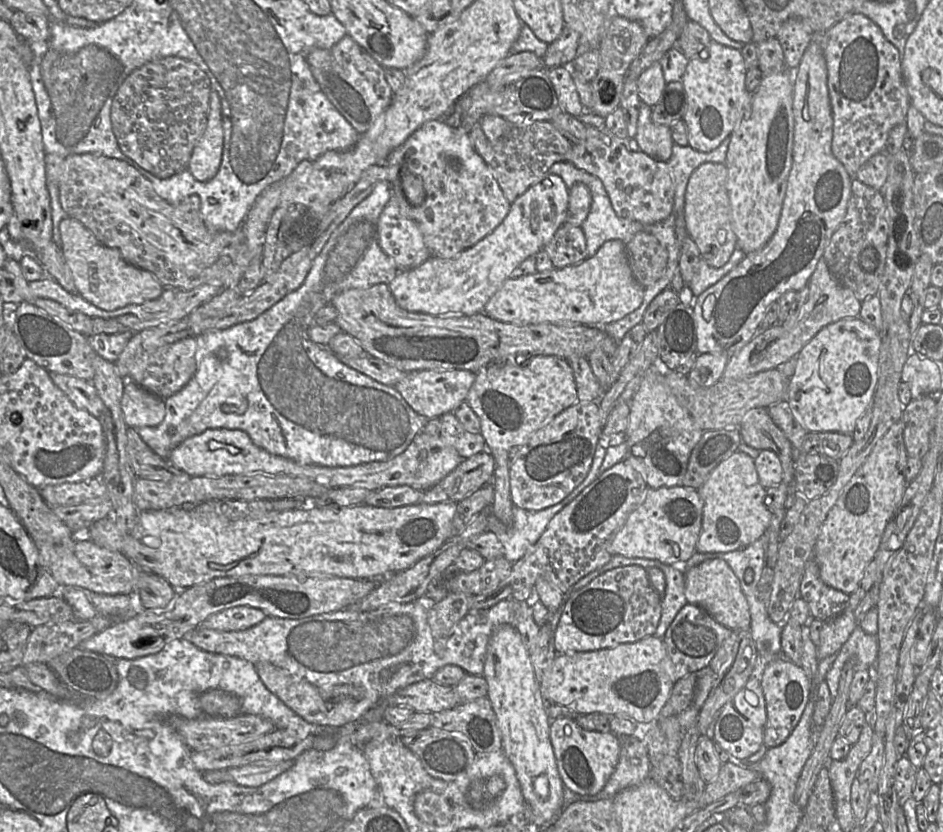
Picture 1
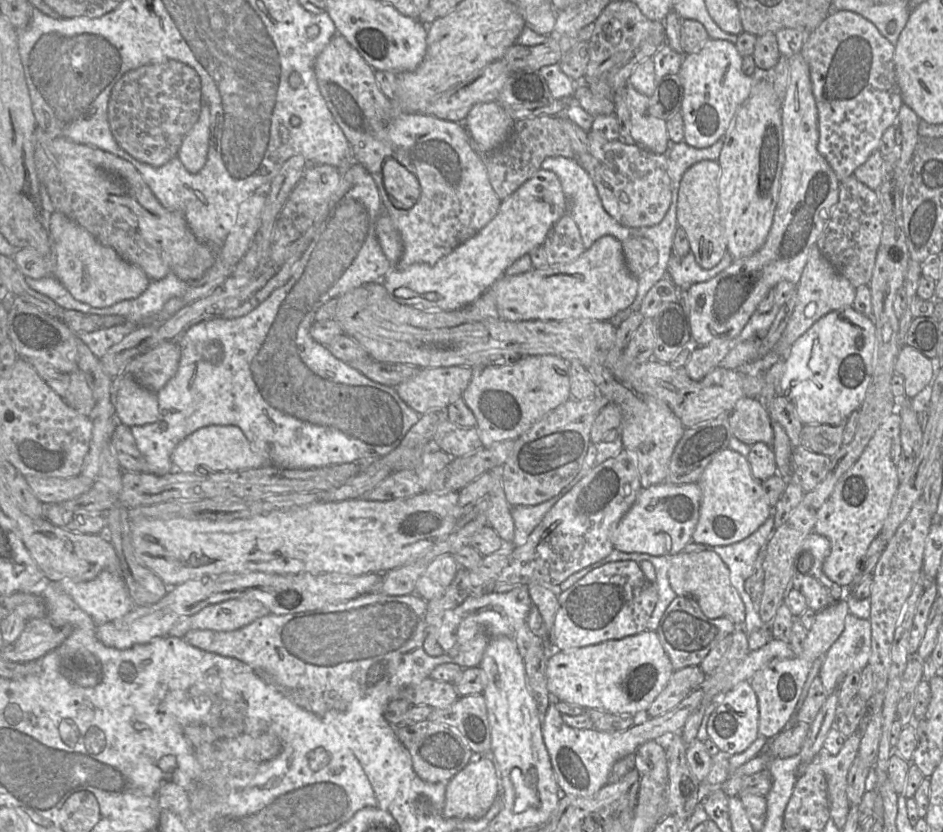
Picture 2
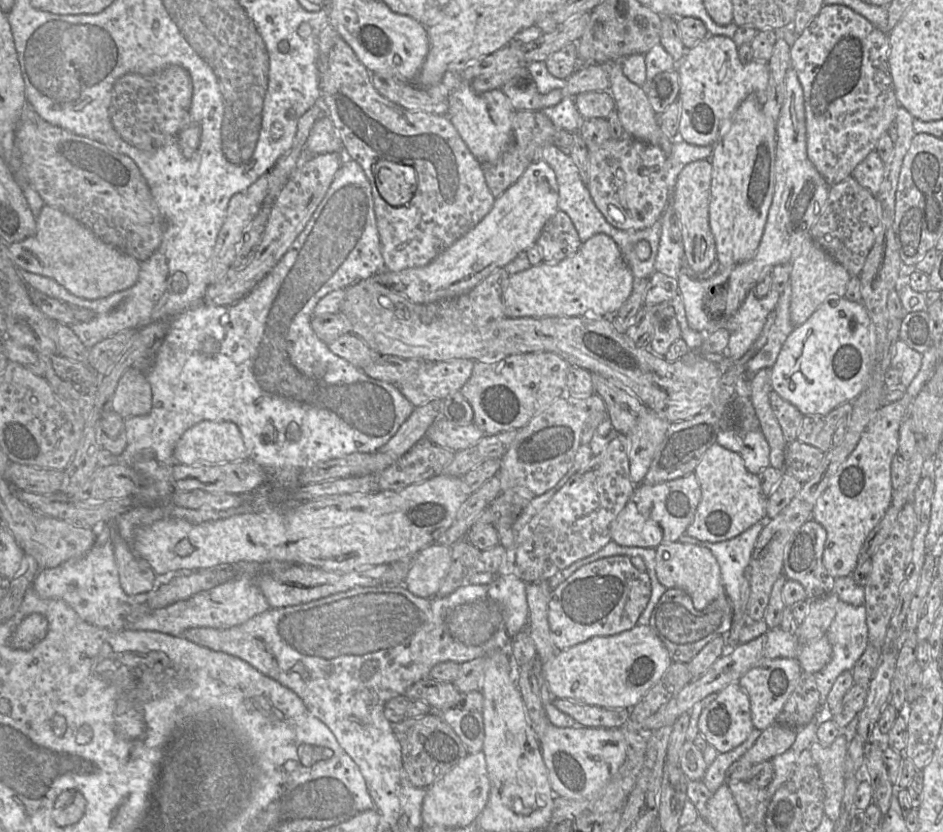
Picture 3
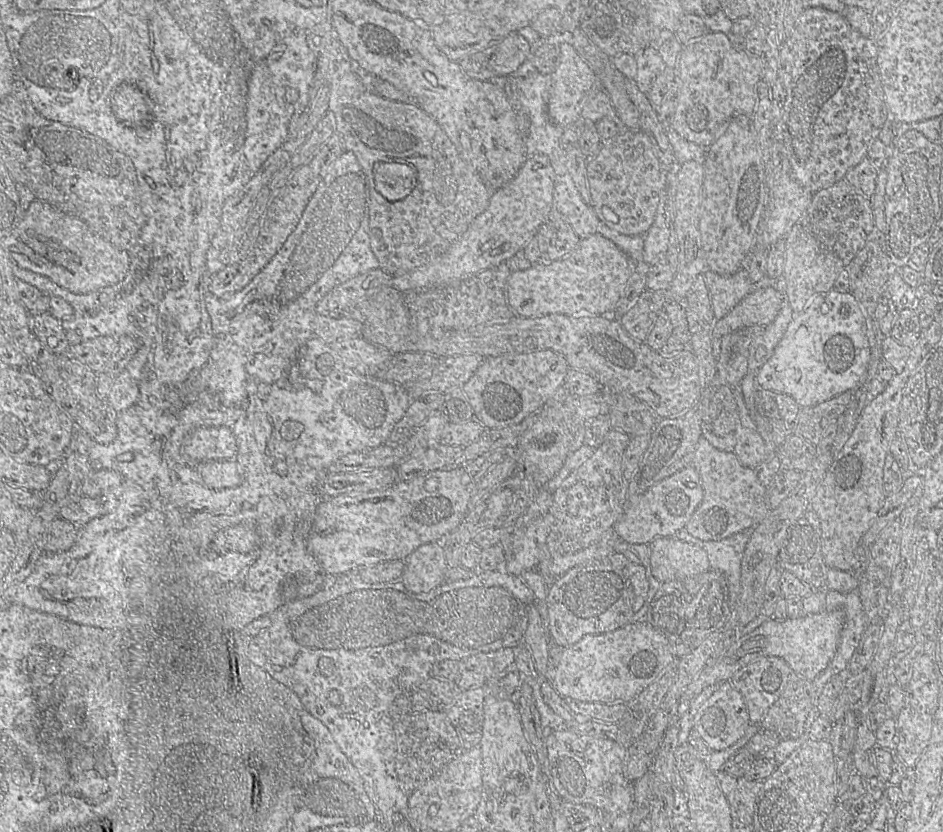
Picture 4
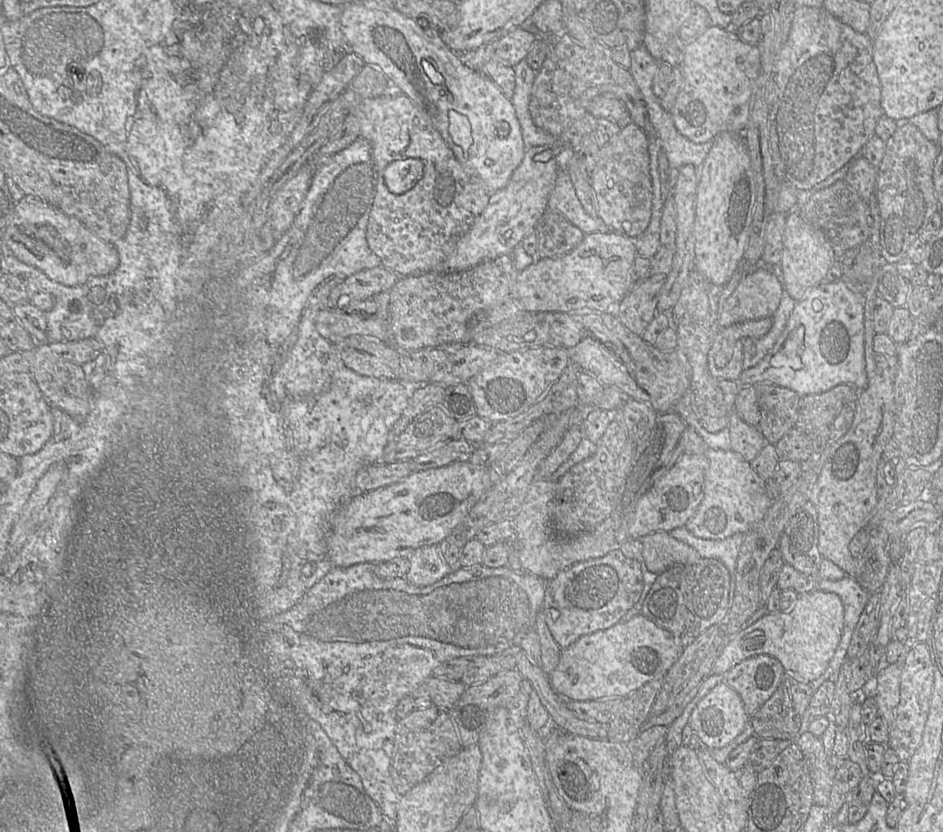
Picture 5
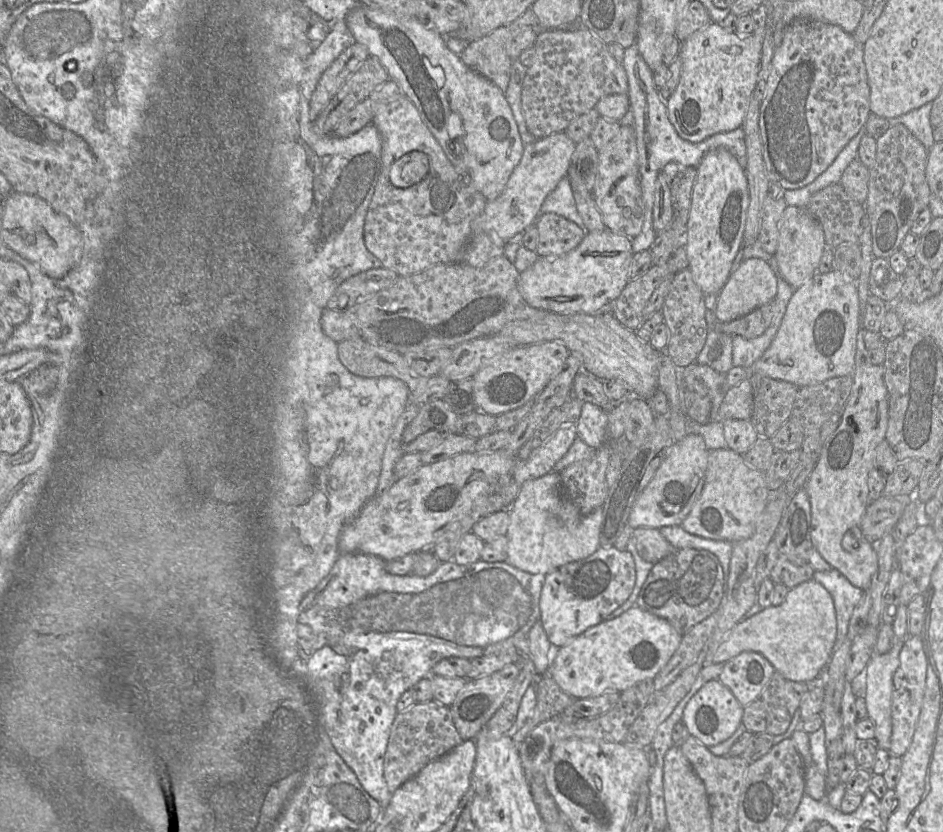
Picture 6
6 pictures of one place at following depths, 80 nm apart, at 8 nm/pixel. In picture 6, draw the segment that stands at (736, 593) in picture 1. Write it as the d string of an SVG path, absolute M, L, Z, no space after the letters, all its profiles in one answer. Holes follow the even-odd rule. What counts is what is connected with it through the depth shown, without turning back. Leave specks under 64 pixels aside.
M640 527L632 529L631 538L639 555L652 564L662 560L676 549L662 536L658 529Z

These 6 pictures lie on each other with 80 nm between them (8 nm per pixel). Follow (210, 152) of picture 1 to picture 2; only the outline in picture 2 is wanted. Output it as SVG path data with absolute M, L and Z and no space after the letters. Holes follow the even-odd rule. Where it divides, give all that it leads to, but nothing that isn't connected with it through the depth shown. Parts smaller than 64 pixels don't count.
M203 104L200 116L185 135L179 148L178 157L191 173L199 172L205 165L210 143L210 109Z

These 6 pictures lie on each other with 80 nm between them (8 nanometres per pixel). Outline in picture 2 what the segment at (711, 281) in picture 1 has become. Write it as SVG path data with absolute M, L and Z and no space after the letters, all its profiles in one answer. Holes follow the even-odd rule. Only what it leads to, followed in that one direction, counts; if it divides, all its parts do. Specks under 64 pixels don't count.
M691 252L683 257L673 253L668 261L666 273L678 288L687 290L695 283L705 282L715 277L730 266L733 261L732 256L726 252L716 266L704 269L698 265Z

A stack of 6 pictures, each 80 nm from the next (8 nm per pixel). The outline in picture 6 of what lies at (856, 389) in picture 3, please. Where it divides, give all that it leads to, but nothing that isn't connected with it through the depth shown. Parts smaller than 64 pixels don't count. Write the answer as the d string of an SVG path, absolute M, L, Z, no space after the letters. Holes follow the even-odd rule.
M839 271L816 273L801 287L794 289L781 325L763 355L749 368L732 367L726 374L727 386L733 387L753 374L809 386L839 376L851 376L855 367L855 345L859 331L859 295L855 285Z

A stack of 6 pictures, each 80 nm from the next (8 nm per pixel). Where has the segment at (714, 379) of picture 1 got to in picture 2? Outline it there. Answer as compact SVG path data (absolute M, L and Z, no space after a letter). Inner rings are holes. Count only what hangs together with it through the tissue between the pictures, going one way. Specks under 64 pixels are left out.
M714 339L704 346L694 348L685 365L688 376L695 381L703 379L711 370L720 366L732 344L724 339Z

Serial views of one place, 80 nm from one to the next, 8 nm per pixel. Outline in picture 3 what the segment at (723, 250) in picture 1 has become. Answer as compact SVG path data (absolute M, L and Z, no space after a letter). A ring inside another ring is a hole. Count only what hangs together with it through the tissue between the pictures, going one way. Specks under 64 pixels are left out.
M709 159L690 162L681 170L674 190L674 211L681 224L684 261L694 274L706 271L716 260L715 240L709 226L711 177Z

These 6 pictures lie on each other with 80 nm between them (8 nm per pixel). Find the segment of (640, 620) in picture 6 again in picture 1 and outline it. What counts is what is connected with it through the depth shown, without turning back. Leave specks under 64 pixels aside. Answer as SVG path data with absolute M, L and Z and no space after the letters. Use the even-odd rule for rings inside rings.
M648 636L633 643L594 651L558 653L546 676L546 701L574 710L578 715L627 716L637 723L657 722L675 682L671 660L663 640Z

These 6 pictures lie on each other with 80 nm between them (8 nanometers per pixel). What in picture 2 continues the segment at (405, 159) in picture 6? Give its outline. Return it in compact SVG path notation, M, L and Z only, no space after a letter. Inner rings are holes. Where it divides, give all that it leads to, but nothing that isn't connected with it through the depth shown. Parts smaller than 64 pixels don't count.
M395 159L384 161L381 168L381 181L391 203L396 208L412 208L421 195L415 174Z

